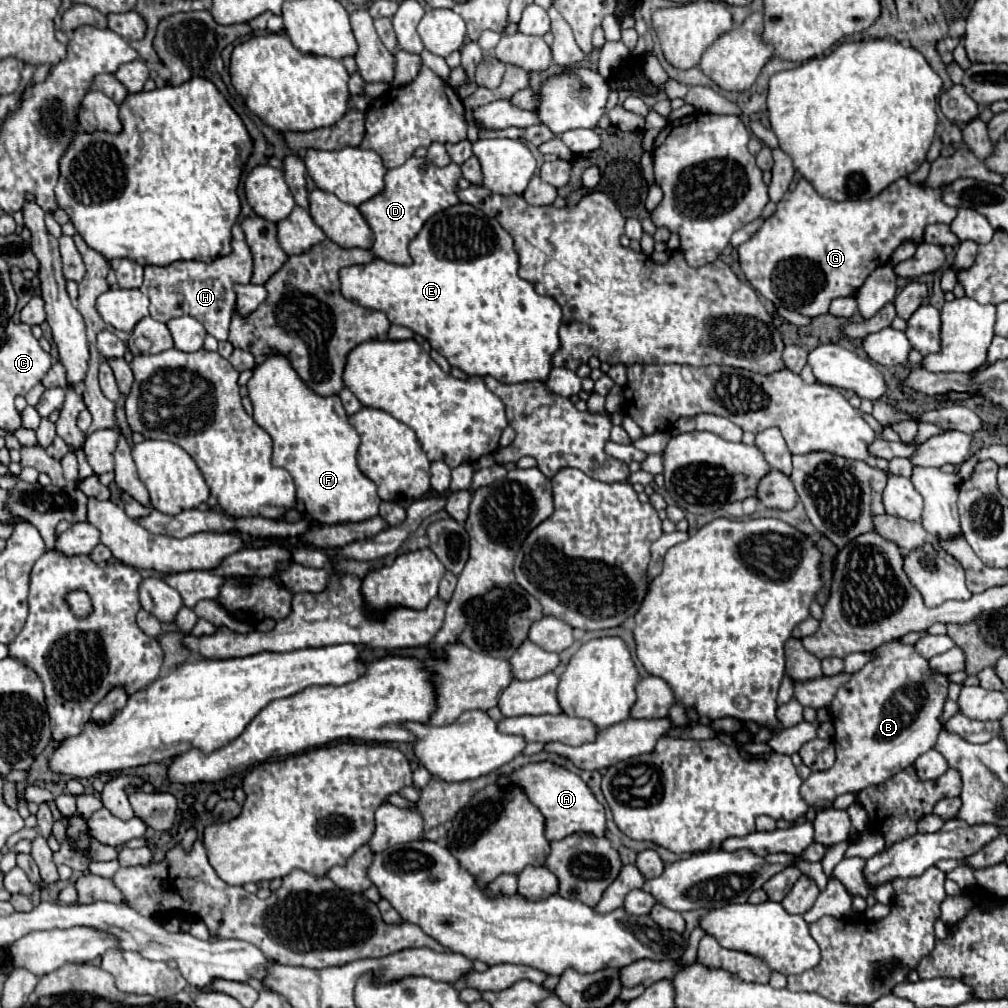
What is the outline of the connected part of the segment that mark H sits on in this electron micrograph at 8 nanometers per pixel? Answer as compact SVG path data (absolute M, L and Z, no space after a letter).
M233 240L233 250L227 256L215 258L211 264L203 262L173 262L169 266L145 266L145 286L141 290L149 296L151 318L169 322L177 316L193 316L199 320L207 334L217 340L227 340L229 324L235 310L233 284L249 284L253 262L245 240Z

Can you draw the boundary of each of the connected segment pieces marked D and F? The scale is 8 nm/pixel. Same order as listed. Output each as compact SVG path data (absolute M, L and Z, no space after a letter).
M411 156L401 166L387 170L383 192L379 192L377 196L369 198L359 206L359 212L363 214L375 236L375 244L371 248L373 254L385 262L411 264L411 256L407 252L409 242L419 234L427 218L459 202L455 194L459 178L461 178L461 168L457 164L451 162L445 168L437 168L427 158L415 158L415 156Z
M267 354L261 364L253 368L253 376L247 382L249 398L253 402L255 422L273 438L273 464L287 468L295 480L299 502L305 512L321 524L339 524L339 522L363 522L377 516L379 496L377 486L361 474L357 466L357 448L359 434L351 428L349 418L343 410L339 396L319 396L315 394L295 372L291 360L283 354Z

